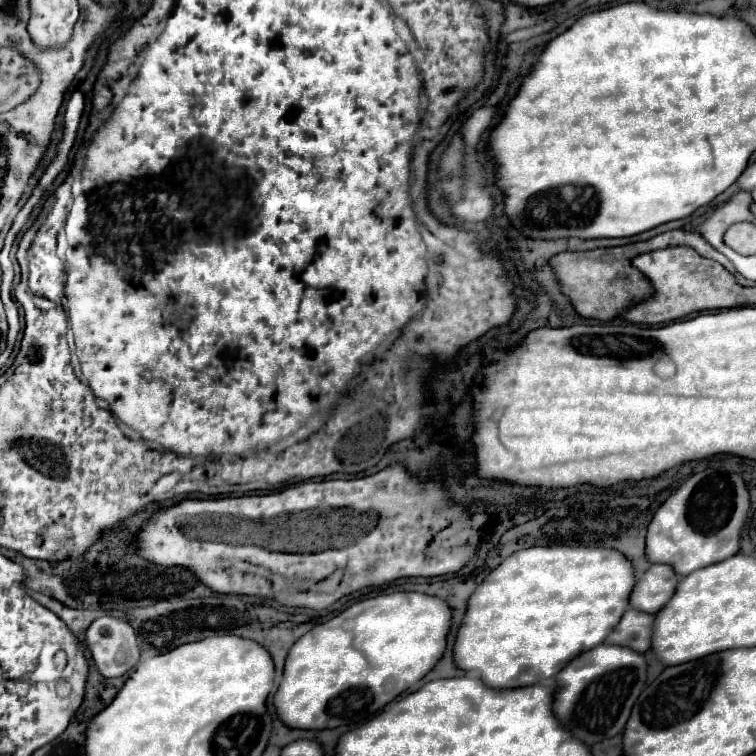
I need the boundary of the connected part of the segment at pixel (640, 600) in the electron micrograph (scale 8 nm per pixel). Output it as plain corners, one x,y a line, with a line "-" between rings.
650,565
650,569
638,577
632,589
632,609
644,613
658,613
674,595
680,577
668,565

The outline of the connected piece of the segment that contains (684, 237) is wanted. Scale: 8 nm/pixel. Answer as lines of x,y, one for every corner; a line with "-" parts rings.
668,231
662,235
656,235
648,241
638,241
638,243
630,243
624,247
612,247
612,249
594,249
594,251
584,251
584,253
560,253
556,257
550,259
550,267
556,275
556,281
560,283
560,291
570,299
572,307
576,309
576,313
580,317
586,319
598,319
598,321
612,321
620,311
628,309
630,303
636,305
644,299
648,299
652,295
652,287
648,287
648,279
644,275
640,275
640,271
636,271
632,267
632,259
636,255
654,251
656,247
672,247
672,245
690,245
694,247
700,255
706,255
708,259
714,259
718,263
722,263
736,279
740,285
752,285
748,279
744,279
736,267
716,249
712,249
698,233
686,233
686,231

